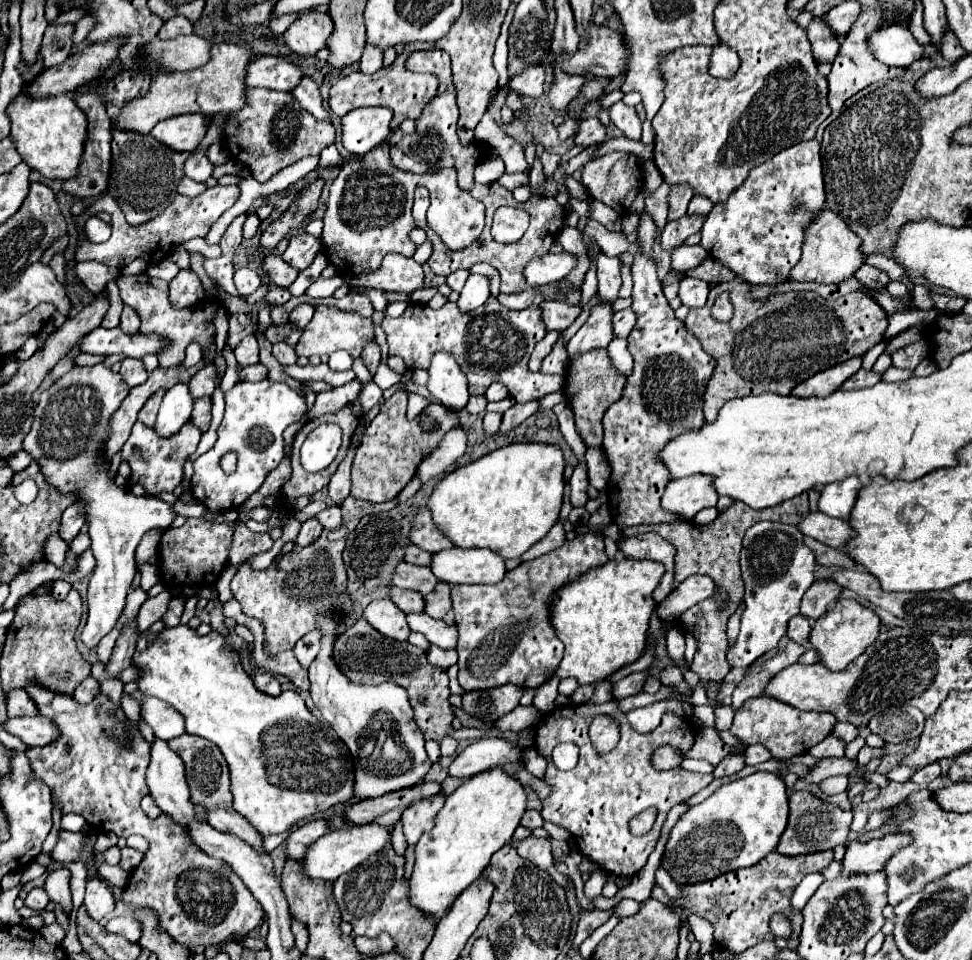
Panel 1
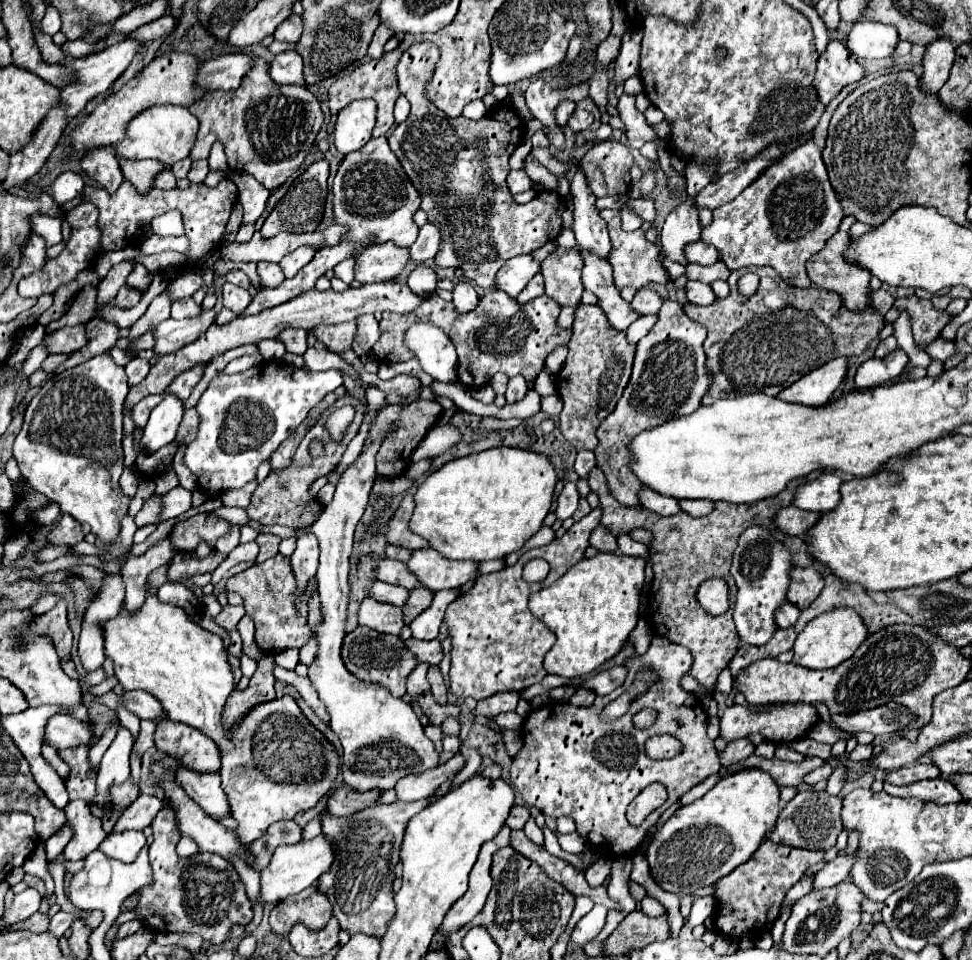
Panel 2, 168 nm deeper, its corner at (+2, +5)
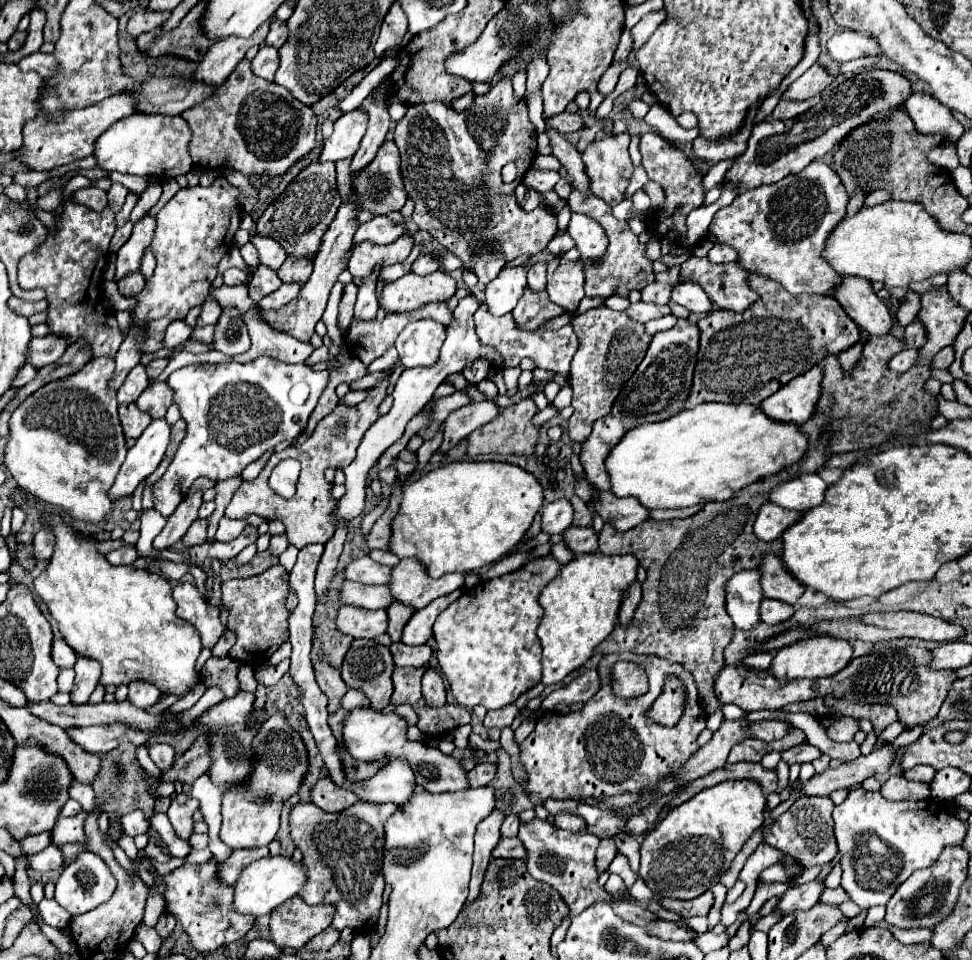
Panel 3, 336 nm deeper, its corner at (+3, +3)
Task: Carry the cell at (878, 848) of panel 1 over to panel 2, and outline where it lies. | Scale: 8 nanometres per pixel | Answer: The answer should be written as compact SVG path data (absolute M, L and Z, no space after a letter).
M858 851L852 853L852 855L838 855L834 861L830 861L822 871L816 873L814 877L814 889L820 889L820 887L834 887L838 883L842 883L844 879L850 877L850 869L852 865L858 861Z

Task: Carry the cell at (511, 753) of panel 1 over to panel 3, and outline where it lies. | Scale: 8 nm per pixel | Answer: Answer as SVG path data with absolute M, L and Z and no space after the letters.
M395 759L371 779L351 785L351 791L365 803L395 803L409 799L416 787L414 773L405 759Z

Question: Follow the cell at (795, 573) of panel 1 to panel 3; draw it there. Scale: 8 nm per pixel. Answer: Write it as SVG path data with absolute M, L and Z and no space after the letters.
M757 569L735 573L725 583L725 609L737 629L747 631L759 623L761 597L763 595Z

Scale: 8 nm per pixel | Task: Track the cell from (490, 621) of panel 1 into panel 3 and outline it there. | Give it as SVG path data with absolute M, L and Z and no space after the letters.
M551 555L541 557L505 577L467 589L437 617L433 625L437 661L459 705L501 709L541 681L541 643L535 635L541 621L537 597L559 571L561 565Z

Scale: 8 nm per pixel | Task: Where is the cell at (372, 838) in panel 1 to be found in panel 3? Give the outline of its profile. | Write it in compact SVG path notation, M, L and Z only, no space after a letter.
M281 855L253 861L241 871L235 883L233 909L237 913L249 913L255 917L267 915L275 907L279 907L283 901L291 899L303 885L305 885L305 865L303 863L293 863L289 857L281 857Z

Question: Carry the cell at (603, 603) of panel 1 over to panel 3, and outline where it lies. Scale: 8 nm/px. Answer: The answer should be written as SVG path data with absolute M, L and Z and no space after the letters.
M587 553L563 565L559 575L539 593L543 617L537 627L537 637L543 645L543 685L563 681L571 671L581 667L593 649L613 631L623 591L637 579L637 565L633 555Z

